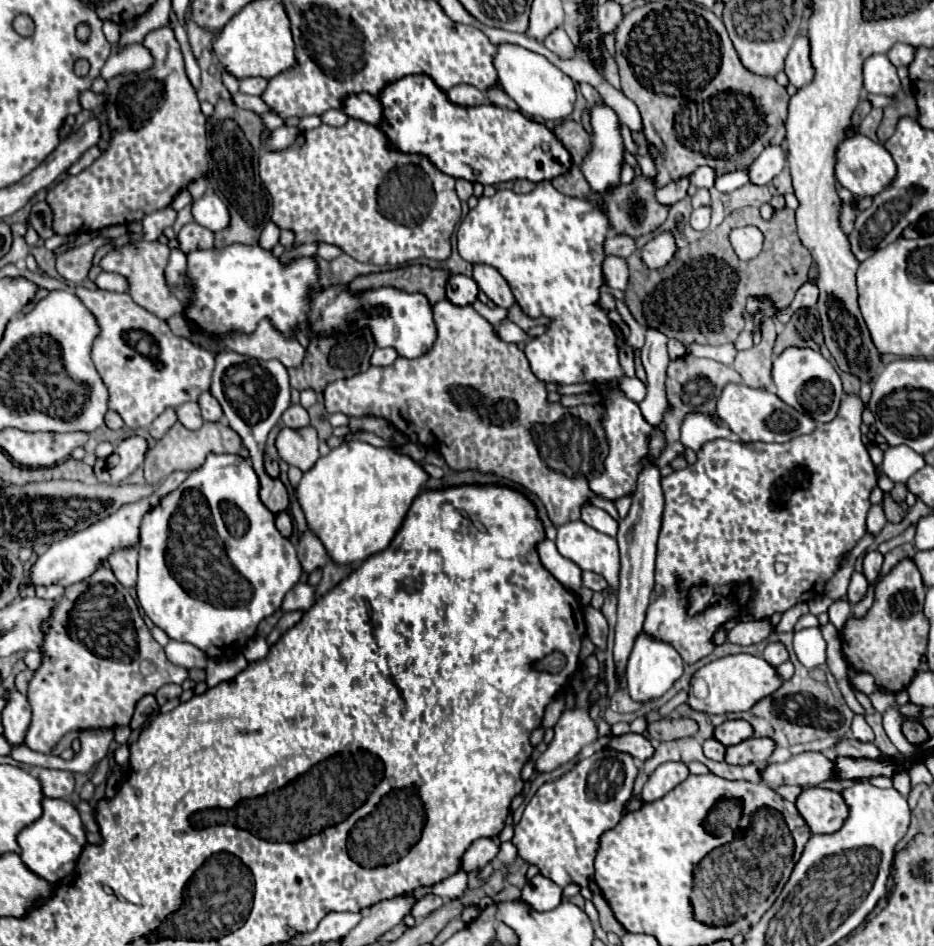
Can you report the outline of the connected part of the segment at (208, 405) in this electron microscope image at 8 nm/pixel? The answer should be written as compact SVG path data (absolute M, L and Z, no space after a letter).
M203 392L199 396L199 406L201 406L201 414L205 422L219 422L223 412L219 408L219 402L211 396L211 392Z

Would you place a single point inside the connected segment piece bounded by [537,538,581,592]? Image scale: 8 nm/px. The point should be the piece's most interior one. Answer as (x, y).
(569, 574)

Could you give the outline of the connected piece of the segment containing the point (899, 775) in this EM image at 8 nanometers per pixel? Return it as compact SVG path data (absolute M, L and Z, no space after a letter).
M899 770L895 772L895 776L892 778L893 787L897 788L903 796L909 796L911 792L911 778L909 778L909 772L907 770Z

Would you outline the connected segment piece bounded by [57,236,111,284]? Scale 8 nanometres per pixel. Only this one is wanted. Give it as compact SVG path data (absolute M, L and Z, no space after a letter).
M95 236L91 242L75 246L63 254L59 254L57 258L57 272L69 280L69 282L83 282L93 266L93 254L97 252L97 248L109 244L111 240L105 236Z

